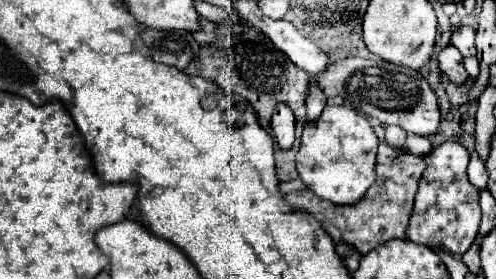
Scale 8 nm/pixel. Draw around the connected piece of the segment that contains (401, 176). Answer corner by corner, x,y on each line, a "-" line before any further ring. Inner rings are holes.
381,142
377,154
377,180
355,204
333,204
329,200
319,200
319,196
315,196
311,190
289,192
287,202
311,212
335,242
343,240
357,248
361,254
365,254
387,240
405,238
405,228
413,210
413,198
423,168
425,168
423,158
413,156
405,150
391,148
385,142

